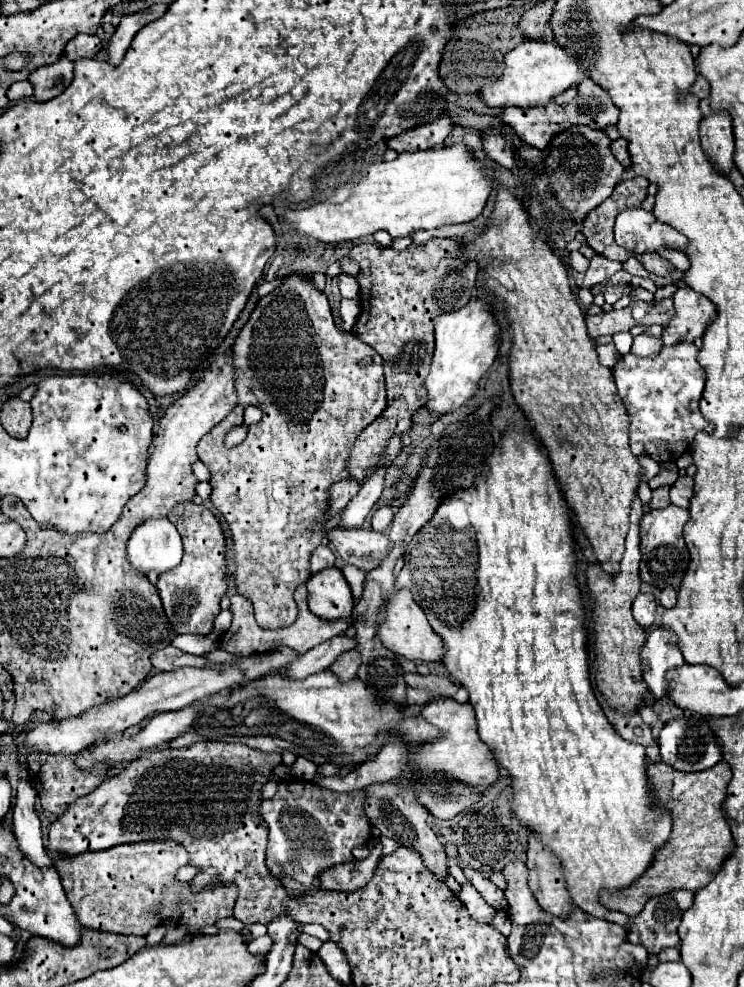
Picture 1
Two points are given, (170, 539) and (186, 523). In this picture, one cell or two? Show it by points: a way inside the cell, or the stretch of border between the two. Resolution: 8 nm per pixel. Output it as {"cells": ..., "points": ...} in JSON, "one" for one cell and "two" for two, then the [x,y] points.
{"cells":"two","points":[[159,575],[175,569],[181,563],[184,555],[182,537],[179,535],[177,527],[168,518]]}

